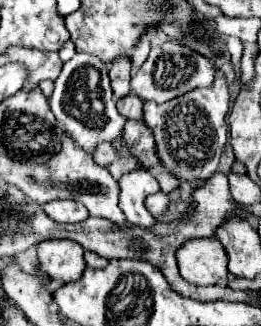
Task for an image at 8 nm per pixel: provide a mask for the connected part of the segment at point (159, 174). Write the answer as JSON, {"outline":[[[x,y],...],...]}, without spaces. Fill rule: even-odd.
{"outline":[[[163,166],[151,168],[151,172],[153,172],[153,176],[159,180],[163,192],[171,192],[171,190],[175,190],[175,188],[181,186],[181,180],[177,180],[177,176],[173,176],[171,172],[167,172]]]}

